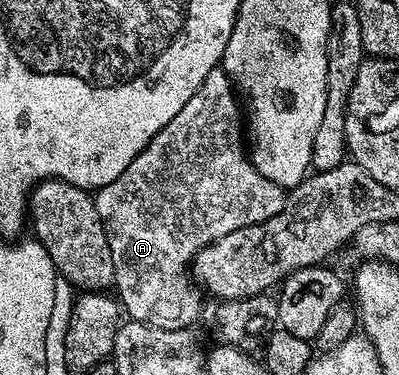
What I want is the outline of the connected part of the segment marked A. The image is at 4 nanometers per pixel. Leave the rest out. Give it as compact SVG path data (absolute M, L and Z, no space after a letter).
M222 68L209 72L201 88L193 92L189 104L185 104L185 108L181 108L181 112L177 112L177 116L173 116L173 120L149 140L133 164L129 164L113 184L105 184L94 195L113 256L113 288L119 292L118 301L130 321L166 330L194 327L203 310L200 291L189 277L189 267L197 252L221 240L221 236L237 232L237 228L264 222L281 212L284 187L273 184L273 180L265 180L251 162L245 149L241 106L235 103L235 98L237 94L227 73Z

